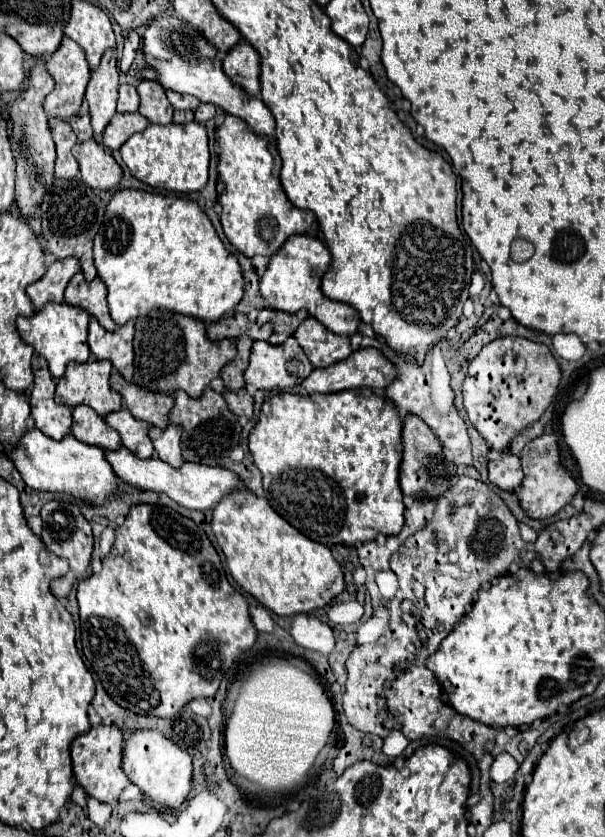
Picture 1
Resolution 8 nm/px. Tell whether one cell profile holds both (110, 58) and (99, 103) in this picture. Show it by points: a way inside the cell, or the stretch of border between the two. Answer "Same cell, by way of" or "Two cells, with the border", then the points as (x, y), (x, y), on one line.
Same cell, by way of (104, 61), (105, 94)

